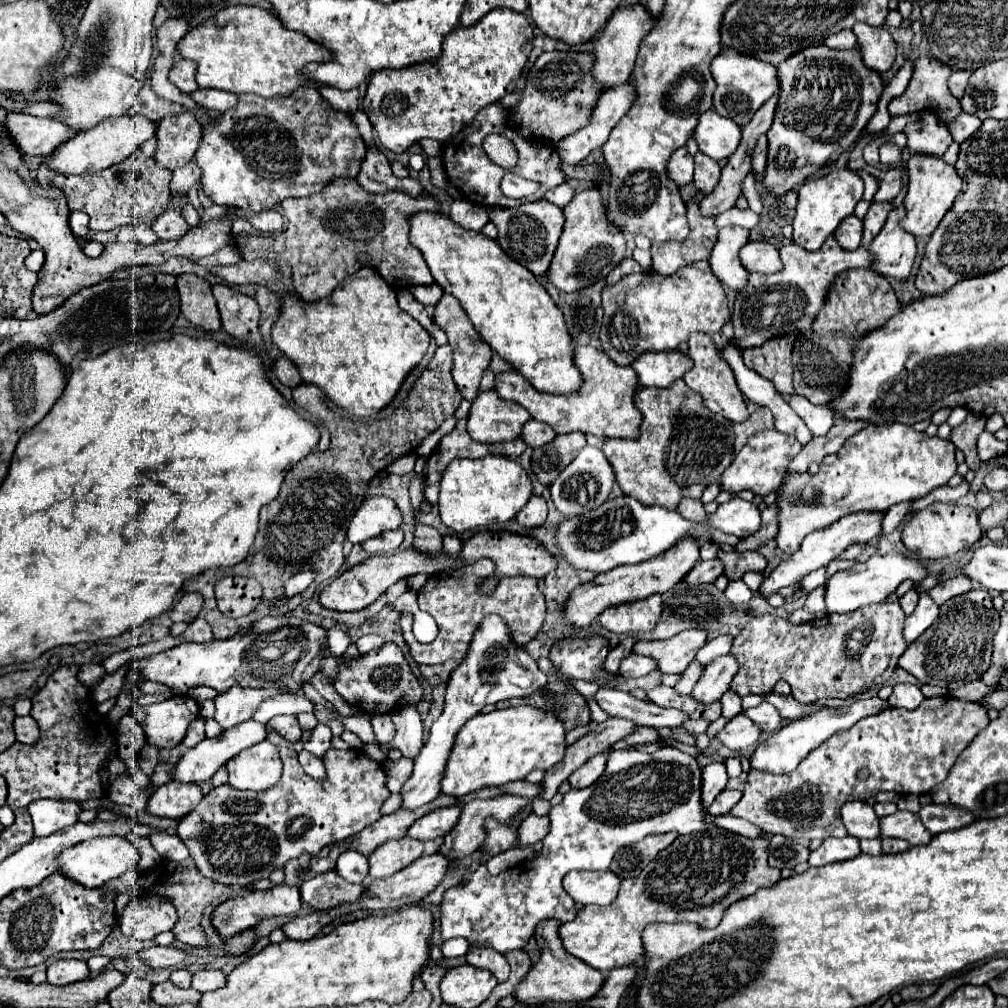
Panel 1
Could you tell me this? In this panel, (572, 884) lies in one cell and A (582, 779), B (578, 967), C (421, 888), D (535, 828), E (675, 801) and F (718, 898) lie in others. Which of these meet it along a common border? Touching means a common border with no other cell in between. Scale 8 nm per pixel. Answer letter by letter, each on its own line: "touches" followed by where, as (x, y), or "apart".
A: apart
B: apart
C: apart
D: apart
E: touches (577, 870)
F: touches (607, 904)

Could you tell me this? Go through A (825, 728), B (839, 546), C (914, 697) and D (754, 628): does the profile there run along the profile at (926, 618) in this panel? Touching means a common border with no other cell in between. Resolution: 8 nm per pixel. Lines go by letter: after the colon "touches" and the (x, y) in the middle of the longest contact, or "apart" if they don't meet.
A: apart
B: apart
C: apart
D: touches (902, 631)

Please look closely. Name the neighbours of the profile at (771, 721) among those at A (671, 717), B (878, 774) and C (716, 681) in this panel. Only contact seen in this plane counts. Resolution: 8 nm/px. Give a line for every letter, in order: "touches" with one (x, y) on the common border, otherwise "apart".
A: apart
B: apart
C: apart

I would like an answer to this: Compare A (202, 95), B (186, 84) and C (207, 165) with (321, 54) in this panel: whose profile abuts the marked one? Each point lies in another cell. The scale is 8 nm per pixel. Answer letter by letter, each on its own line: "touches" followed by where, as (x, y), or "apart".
A: touches (220, 89)
B: touches (196, 69)
C: touches (276, 95)

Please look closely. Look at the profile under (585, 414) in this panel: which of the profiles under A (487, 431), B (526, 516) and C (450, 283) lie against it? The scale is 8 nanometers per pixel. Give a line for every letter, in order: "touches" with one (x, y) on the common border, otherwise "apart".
A: touches (513, 401)
B: apart
C: touches (551, 392)

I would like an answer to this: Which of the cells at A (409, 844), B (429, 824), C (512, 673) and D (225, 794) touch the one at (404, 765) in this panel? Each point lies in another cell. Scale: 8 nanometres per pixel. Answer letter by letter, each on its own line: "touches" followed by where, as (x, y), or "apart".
A: apart
B: apart
C: touches (410, 775)
D: touches (385, 779)

